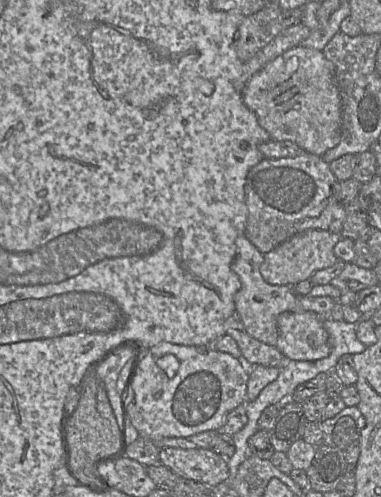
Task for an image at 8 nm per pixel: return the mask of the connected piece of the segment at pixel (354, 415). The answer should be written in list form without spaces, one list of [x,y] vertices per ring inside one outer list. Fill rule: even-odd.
[[[346,406],[330,419],[323,420],[323,444],[345,451],[353,442],[359,441],[365,417],[357,406]]]

